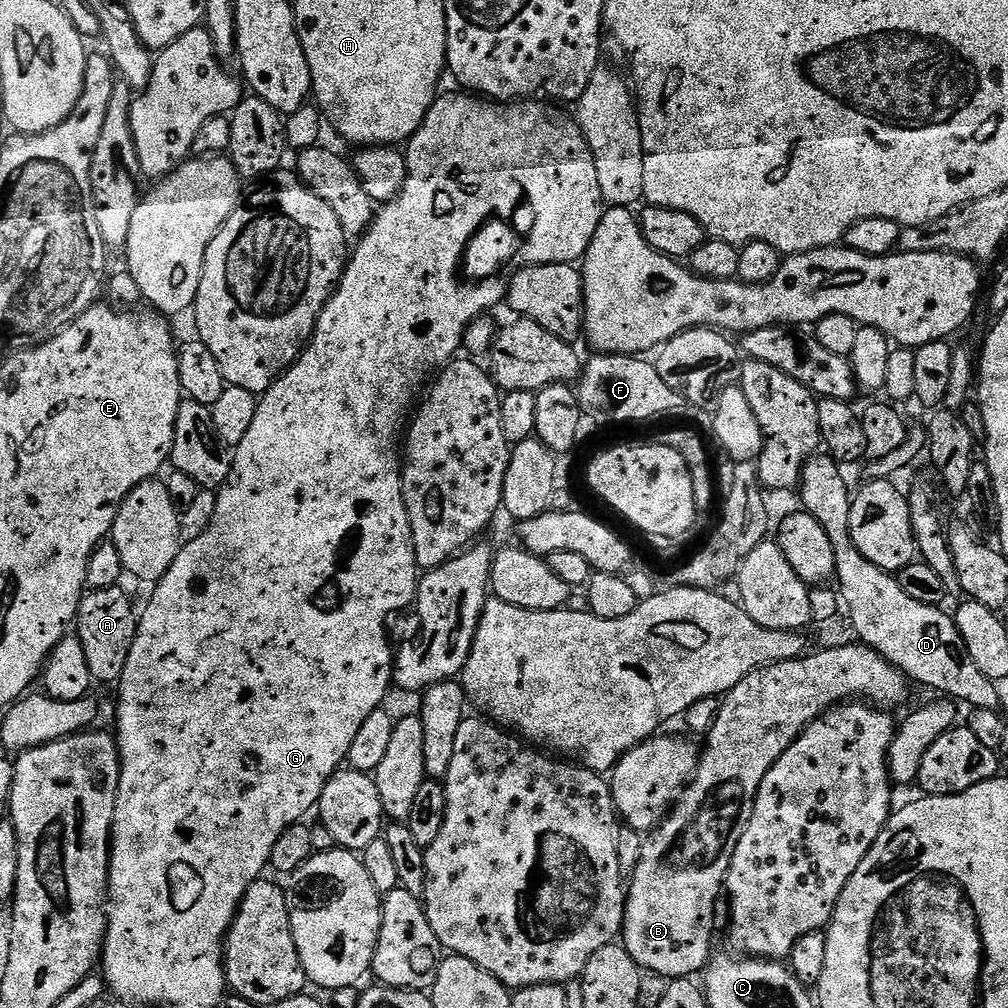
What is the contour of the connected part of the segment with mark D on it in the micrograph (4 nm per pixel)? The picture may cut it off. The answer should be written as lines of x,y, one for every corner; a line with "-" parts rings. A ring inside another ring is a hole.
817,454
815,456
811,456
804,463
804,472
800,476
800,483
798,485
798,493
800,492
800,500
802,503
803,511
806,511
815,518
818,522
818,526
822,526
822,530
826,530
826,538
830,538
830,542
834,546
834,562
836,563
836,574
834,577
835,583
838,585
838,591
840,594
840,599
842,601
843,607
846,609
846,616
848,612
848,616
852,619
852,628
857,632
859,643
867,644
868,647
873,648
878,655
882,658
886,658
893,666
896,667
899,672
903,672
905,676
908,677
909,681
915,682
916,680
920,684
925,684
928,688
933,688
933,693
939,694
944,698
951,698
953,701
961,702
960,700
969,700
969,705
972,708
994,708
999,709
1000,705
1000,692
998,689
997,681
991,680
990,678
986,678
986,674
982,674
978,670
978,665
974,663
974,658
970,658
970,650
966,650
966,642
962,638
962,634
958,630
958,626
956,625
955,619
951,615
948,616
943,611
945,610
943,607
934,605
934,604
923,604
922,602
918,602
914,598
910,598
910,594
906,594
906,590
902,590
902,586
900,585
899,579
891,572
883,572
881,568
878,566
874,566
874,562
870,562
863,554
858,550
858,546
854,546
854,542
852,541
852,535
850,534
850,510
852,509
852,498
853,493
851,491
848,492
848,484
844,481
844,476
842,473
841,465
837,464
835,460
832,459
831,455
828,454

